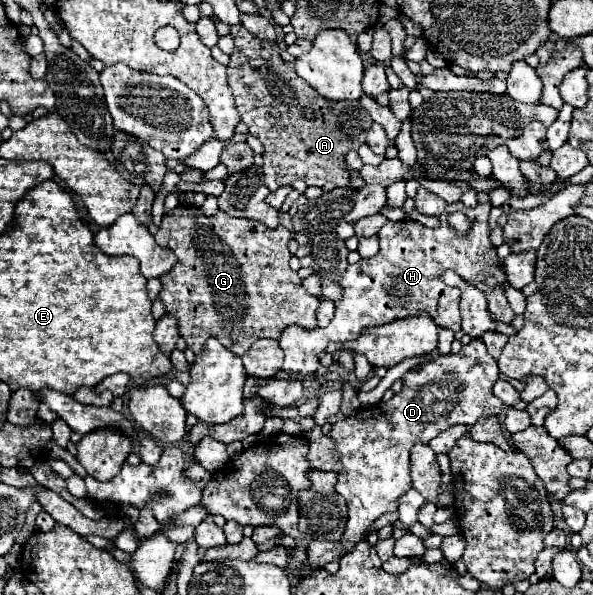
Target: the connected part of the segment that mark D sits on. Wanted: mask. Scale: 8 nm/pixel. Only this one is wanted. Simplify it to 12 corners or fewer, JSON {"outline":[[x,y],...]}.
{"outline":[[485,343],[337,421],[343,549],[411,489],[409,451],[503,409]]}

